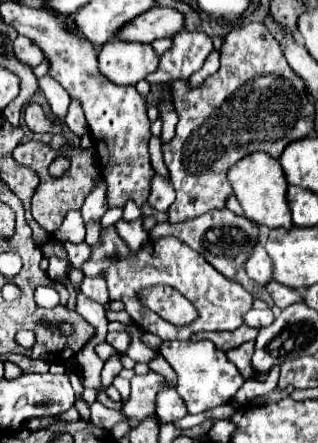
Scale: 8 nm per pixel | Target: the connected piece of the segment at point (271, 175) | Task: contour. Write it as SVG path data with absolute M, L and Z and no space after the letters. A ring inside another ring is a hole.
M251 153L243 159L239 159L227 173L227 179L233 187L233 193L237 197L237 201L241 203L245 217L251 219L257 225L265 225L269 229L275 227L285 227L289 229L293 225L291 221L291 213L287 209L287 181L283 175L283 169L279 165L277 159L273 159L269 153Z

